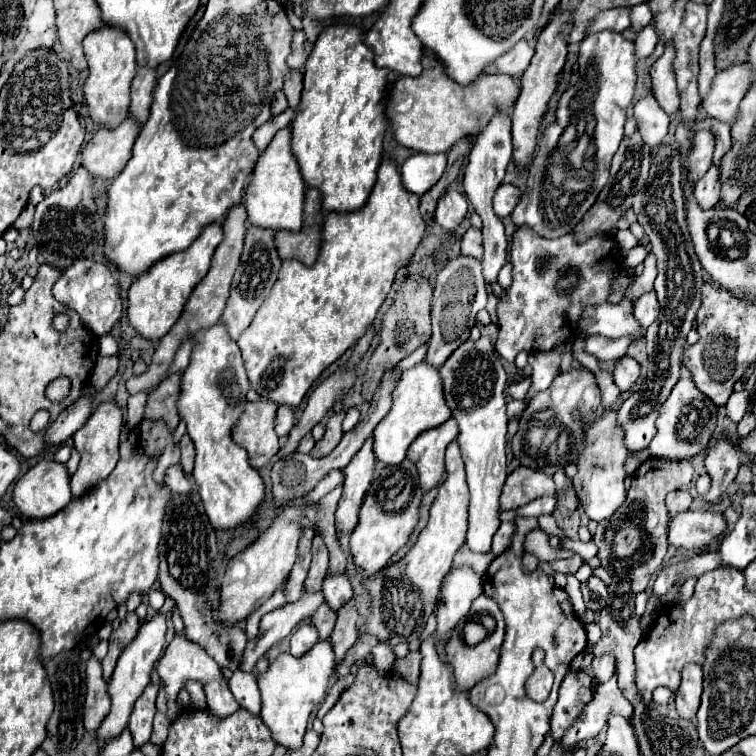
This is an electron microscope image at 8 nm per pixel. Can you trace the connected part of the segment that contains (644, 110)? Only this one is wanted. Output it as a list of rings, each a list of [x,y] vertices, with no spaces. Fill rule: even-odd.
[[[654,96],[642,98],[634,106],[634,116],[636,116],[636,122],[638,122],[638,132],[642,136],[642,142],[644,142],[644,146],[650,148],[650,152],[656,152],[660,146],[666,144],[670,118],[658,106]]]

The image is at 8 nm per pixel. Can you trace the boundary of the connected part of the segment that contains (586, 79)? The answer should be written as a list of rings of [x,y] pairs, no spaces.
[[[620,32],[588,34],[580,44],[578,64],[578,82],[564,94],[556,122],[540,138],[540,148],[530,164],[530,190],[524,196],[524,206],[516,206],[510,214],[514,226],[526,224],[544,238],[568,234],[608,182],[610,160],[624,136],[626,110],[636,88],[634,44]]]

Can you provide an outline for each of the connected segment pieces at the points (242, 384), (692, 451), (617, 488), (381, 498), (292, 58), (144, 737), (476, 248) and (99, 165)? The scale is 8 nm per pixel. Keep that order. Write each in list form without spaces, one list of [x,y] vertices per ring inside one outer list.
[[[216,324],[202,334],[196,334],[198,346],[190,360],[190,366],[182,374],[180,416],[188,426],[188,434],[196,446],[194,480],[208,514],[208,520],[218,532],[234,530],[250,522],[260,510],[266,490],[264,480],[256,468],[250,466],[248,454],[230,436],[244,412],[246,392],[250,382],[246,378],[240,348],[230,340],[224,324]]]
[[[680,378],[672,388],[668,400],[660,408],[660,416],[656,420],[658,434],[648,446],[650,454],[658,458],[676,458],[676,460],[696,456],[698,452],[704,450],[704,446],[708,446],[716,430],[716,420],[712,420],[716,412],[718,408],[704,394],[700,394],[700,390],[696,390],[692,380]]]
[[[616,410],[604,412],[602,418],[594,424],[586,426],[586,452],[578,458],[578,474],[572,478],[576,496],[580,500],[580,506],[584,510],[584,514],[594,520],[606,520],[614,514],[616,506],[620,506],[620,502],[626,498],[626,488],[624,488],[624,480],[626,480],[626,458],[628,458],[628,450],[624,450],[624,444],[620,442],[620,430],[616,428]]]
[[[408,458],[398,466],[386,466],[380,476],[372,482],[364,504],[360,508],[358,526],[350,538],[350,552],[354,556],[354,564],[364,570],[366,576],[380,572],[390,558],[408,544],[418,520],[420,520],[420,500],[424,492],[418,484],[416,464]]]
[[[302,30],[294,32],[294,42],[292,42],[292,54],[288,56],[288,66],[294,70],[302,70],[304,62],[306,62],[306,50],[304,50],[304,42],[306,36]]]
[[[150,684],[142,696],[136,700],[132,716],[130,716],[130,724],[128,730],[132,732],[134,738],[134,746],[140,748],[144,742],[150,740],[150,732],[152,732],[152,718],[156,712],[156,694],[158,694],[158,684]]]
[[[470,228],[462,236],[462,254],[480,260],[482,258],[482,232],[476,228]]]
[[[128,114],[116,128],[100,128],[82,150],[82,166],[100,178],[114,178],[128,162],[138,122]]]

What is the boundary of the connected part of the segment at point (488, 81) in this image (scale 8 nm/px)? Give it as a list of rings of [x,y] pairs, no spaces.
[[[432,52],[424,54],[422,66],[424,72],[420,76],[402,76],[396,80],[386,104],[394,138],[416,152],[448,154],[460,140],[476,140],[494,114],[514,108],[520,94],[518,80],[504,74],[482,74],[470,88],[464,88],[444,72],[444,64]]]

